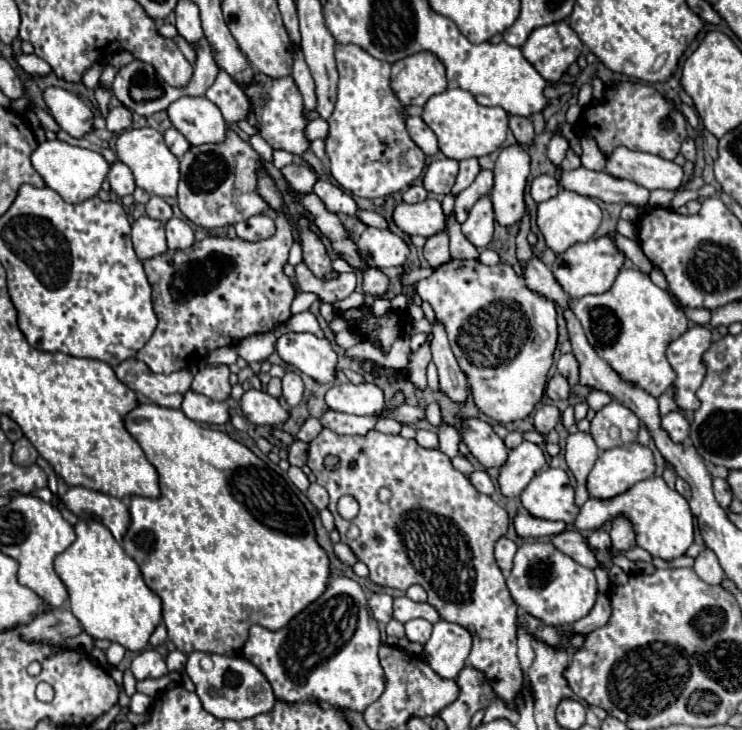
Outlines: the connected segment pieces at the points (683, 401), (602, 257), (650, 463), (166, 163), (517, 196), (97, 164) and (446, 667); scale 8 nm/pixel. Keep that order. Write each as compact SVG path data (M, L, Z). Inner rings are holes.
M692 326L666 348L666 358L676 372L676 380L672 384L674 400L688 414L700 406L696 400L696 390L706 376L702 354L710 348L710 344L710 330L704 326Z
M604 236L604 238L594 238L594 240L588 240L582 244L574 244L566 252L558 254L556 262L552 264L552 274L558 280L558 284L564 288L564 292L570 298L578 300L586 294L606 292L614 284L622 264L624 264L624 254L616 248L612 238Z
M638 442L636 444L622 444L618 448L600 452L592 472L588 474L588 492L592 498L612 498L616 494L626 492L632 484L652 478L654 470L656 470L656 464L654 464L652 450L648 446L642 446Z
M144 126L144 128L132 128L132 130L124 130L118 138L116 138L116 154L118 160L124 162L134 178L136 178L136 186L146 190L148 194L156 194L156 196L176 196L176 188L178 188L178 180L180 180L180 170L178 170L178 158L168 150L168 146L164 144L164 138L158 130Z
M508 146L500 152L494 164L494 188L492 188L492 204L496 220L502 226L518 224L524 214L524 190L530 174L530 156L520 146Z
M46 140L38 144L38 148L32 154L32 166L44 178L46 186L56 190L68 204L78 204L88 198L94 198L110 168L100 152L80 146L70 146L62 140Z
M446 620L434 624L430 640L424 644L424 660L444 678L456 678L464 668L468 654L472 650L472 634L460 626Z

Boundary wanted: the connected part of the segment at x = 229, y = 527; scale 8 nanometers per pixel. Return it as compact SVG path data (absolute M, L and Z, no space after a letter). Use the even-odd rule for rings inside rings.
M140 404L134 408L128 418L126 418L126 428L128 432L138 440L142 450L146 452L146 458L156 466L158 476L160 476L160 490L162 496L158 500L152 498L140 498L134 496L130 500L130 518L132 524L124 536L124 550L128 556L134 558L134 562L140 566L140 572L144 576L146 586L160 596L162 600L162 622L168 630L170 642L184 654L190 652L208 652L208 654L224 654L224 656L236 656L244 648L248 640L248 630L252 624L264 626L272 632L284 628L296 614L300 614L308 604L318 600L328 586L330 578L330 560L328 554L322 550L322 546L316 542L316 530L312 524L310 514L306 512L304 504L300 498L294 494L294 490L288 486L288 482L274 472L266 462L262 462L252 450L248 450L244 444L232 440L226 432L212 430L212 428L202 428L194 420L190 420L184 412L172 410L172 408L162 408L162 406L150 406L150 404Z

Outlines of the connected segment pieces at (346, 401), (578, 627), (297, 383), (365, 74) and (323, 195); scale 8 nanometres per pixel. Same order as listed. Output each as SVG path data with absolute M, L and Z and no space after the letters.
M345 382L329 389L324 396L324 402L334 412L368 416L382 410L384 396L382 396L382 390L370 382L360 386Z
M602 592L602 594L598 596L598 600L596 600L596 604L594 604L592 612L590 612L588 616L584 616L582 620L578 620L578 622L574 622L574 624L572 624L572 632L590 634L592 630L596 630L596 628L604 626L604 624L608 622L610 614L612 614L610 598L608 598L608 594L604 594L604 592Z
M286 372L282 378L282 398L288 402L288 406L298 406L302 400L302 380L296 372Z
M352 44L336 46L336 62L340 72L338 100L332 116L328 118L330 134L326 138L326 154L330 158L332 176L344 190L350 190L352 194L362 198L390 196L398 190L408 188L418 176L422 176L426 166L426 154L412 142L404 128L404 106L390 88L390 64L368 56L368 52Z
M318 178L318 180L316 180L312 192L314 192L316 196L320 196L320 200L322 200L322 202L326 204L326 208L332 210L332 212L338 212L338 214L342 212L342 214L354 216L354 212L358 210L358 206L356 206L356 202L352 200L352 196L348 196L342 188L330 184L330 182L324 180L324 178Z

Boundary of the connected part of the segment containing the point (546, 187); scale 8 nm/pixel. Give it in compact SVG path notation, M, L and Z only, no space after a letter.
M538 176L534 182L532 182L532 198L536 202L544 202L544 200L550 200L554 198L558 192L560 192L560 184L556 178L552 176Z

